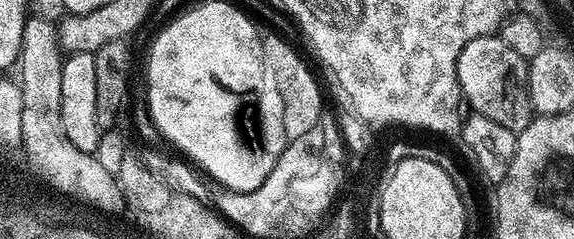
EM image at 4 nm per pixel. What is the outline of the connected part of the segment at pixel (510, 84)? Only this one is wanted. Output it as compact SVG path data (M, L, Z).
M500 35L480 36L467 42L456 60L462 99L476 115L491 118L507 130L519 133L533 119L528 89L528 61L512 50Z

